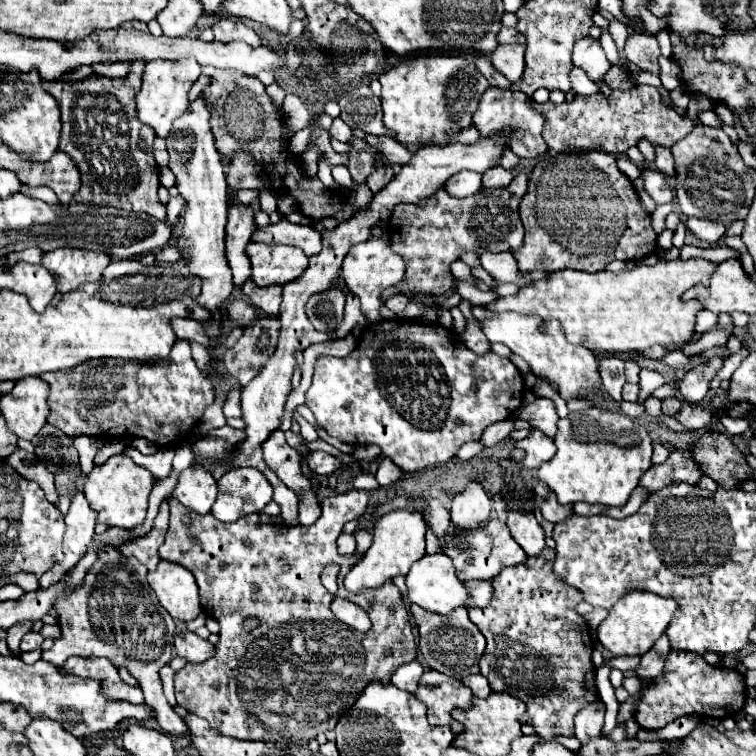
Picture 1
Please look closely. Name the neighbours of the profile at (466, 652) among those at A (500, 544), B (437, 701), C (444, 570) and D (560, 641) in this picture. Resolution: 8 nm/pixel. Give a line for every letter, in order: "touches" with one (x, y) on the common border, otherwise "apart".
A: apart
B: touches (444, 674)
C: touches (436, 612)
D: touches (481, 634)

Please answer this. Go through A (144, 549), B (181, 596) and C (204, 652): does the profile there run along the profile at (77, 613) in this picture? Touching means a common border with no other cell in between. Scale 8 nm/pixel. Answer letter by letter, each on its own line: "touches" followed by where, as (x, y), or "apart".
A: touches (122, 554)
B: touches (159, 601)
C: touches (172, 642)

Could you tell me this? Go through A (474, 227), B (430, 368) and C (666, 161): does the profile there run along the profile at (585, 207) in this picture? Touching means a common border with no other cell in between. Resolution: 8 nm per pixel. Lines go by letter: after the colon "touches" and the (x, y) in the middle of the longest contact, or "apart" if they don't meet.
A: touches (520, 216)
B: apart
C: apart

